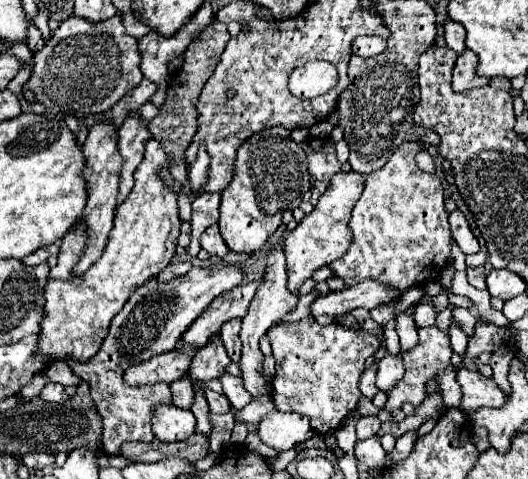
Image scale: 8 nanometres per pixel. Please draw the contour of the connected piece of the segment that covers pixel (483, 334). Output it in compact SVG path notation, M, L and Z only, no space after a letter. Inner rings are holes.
M477 322L473 336L469 338L469 348L463 356L463 362L471 362L473 358L477 358L483 352L493 354L495 350L499 350L499 346L505 342L505 328L499 328L495 324L487 324L487 322Z

